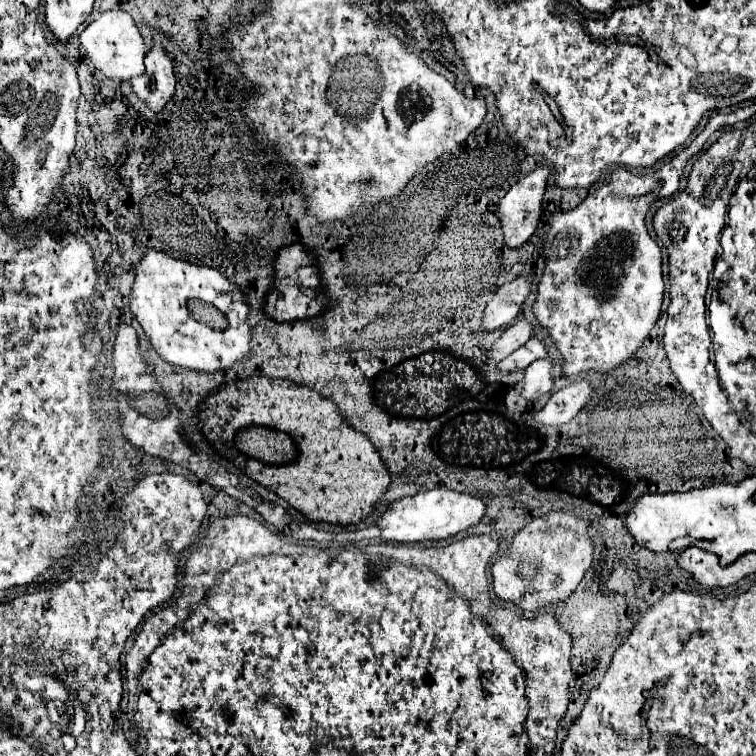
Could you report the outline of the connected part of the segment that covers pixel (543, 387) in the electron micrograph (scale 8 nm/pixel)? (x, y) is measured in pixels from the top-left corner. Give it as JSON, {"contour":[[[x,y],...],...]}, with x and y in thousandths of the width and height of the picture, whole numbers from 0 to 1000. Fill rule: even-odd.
{"contour":[[[713,475],[713,478],[702,480],[694,488],[689,525],[697,530],[708,530],[708,528],[724,522],[731,515],[729,491],[731,491],[731,480],[726,475]]]}

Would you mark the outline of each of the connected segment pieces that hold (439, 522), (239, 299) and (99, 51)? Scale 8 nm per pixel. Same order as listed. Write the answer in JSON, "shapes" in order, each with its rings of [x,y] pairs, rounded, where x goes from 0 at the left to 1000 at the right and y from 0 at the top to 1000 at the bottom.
{"shapes":[[[[573,647],[520,663],[512,671],[512,676],[496,689],[496,697],[504,702],[504,713],[509,716],[549,718],[565,713],[591,713],[634,692],[639,679],[642,679],[642,665],[626,655],[612,655],[594,647]]],[[[200,327],[189,332],[179,358],[181,364],[171,393],[171,409],[189,433],[202,462],[218,478],[258,491],[284,493],[287,488],[300,488],[308,480],[324,475],[332,454],[332,438],[327,425],[329,406],[324,401],[324,390],[319,390],[319,382],[313,377],[306,377],[298,369],[298,364],[279,353],[266,353],[247,348],[242,343],[229,343],[226,337]]],[[[149,12],[134,17],[134,22],[128,22],[112,36],[112,41],[104,46],[104,54],[120,83],[149,107],[173,107],[176,102],[189,99],[192,94],[189,78],[194,73],[194,62],[189,57],[184,38],[179,36],[179,28],[165,15]]]]}

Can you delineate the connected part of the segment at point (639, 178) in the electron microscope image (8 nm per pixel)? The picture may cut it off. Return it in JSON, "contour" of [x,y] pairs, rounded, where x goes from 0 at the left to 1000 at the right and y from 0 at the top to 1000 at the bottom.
{"contour":[[[943,149],[933,173],[888,213],[877,216],[866,229],[837,231],[829,224],[813,224],[806,239],[795,247],[779,253],[776,263],[750,282],[734,282],[726,290],[726,308],[721,313],[721,356],[710,377],[710,396],[705,403],[705,417],[716,433],[721,433],[737,456],[745,475],[745,496],[755,499],[763,493],[795,493],[806,496],[821,480],[827,480],[858,446],[877,398],[877,369],[874,369],[874,329],[861,316],[858,306],[851,300],[851,290],[858,271],[866,263],[880,263],[890,258],[898,247],[898,231],[906,216],[930,197],[940,173],[956,165],[972,165],[978,157],[967,149]]]}

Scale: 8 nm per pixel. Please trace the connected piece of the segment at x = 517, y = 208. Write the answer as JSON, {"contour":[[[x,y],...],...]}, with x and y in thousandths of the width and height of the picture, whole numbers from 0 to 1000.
{"contour":[[[710,221],[684,239],[657,271],[657,290],[665,303],[668,324],[689,327],[710,303],[716,287],[716,263],[721,255],[726,224]]]}

